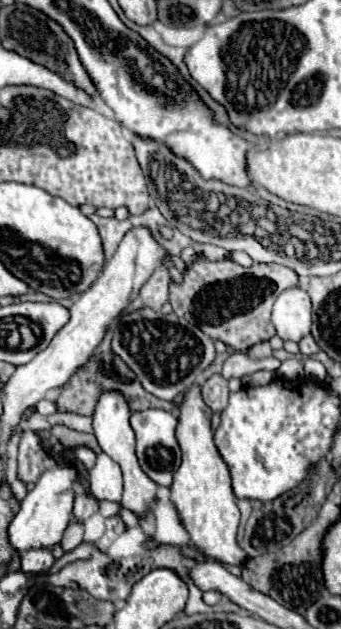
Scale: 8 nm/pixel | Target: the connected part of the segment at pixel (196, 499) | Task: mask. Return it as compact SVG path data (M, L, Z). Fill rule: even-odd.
M193 384L187 390L185 400L181 402L177 440L183 452L183 462L171 484L171 502L175 504L177 514L191 538L191 546L197 552L215 562L237 566L243 564L247 558L247 554L237 544L237 526L239 526L239 508L235 502L237 498L231 490L229 470L213 444L211 410L205 406L199 392L201 388Z

